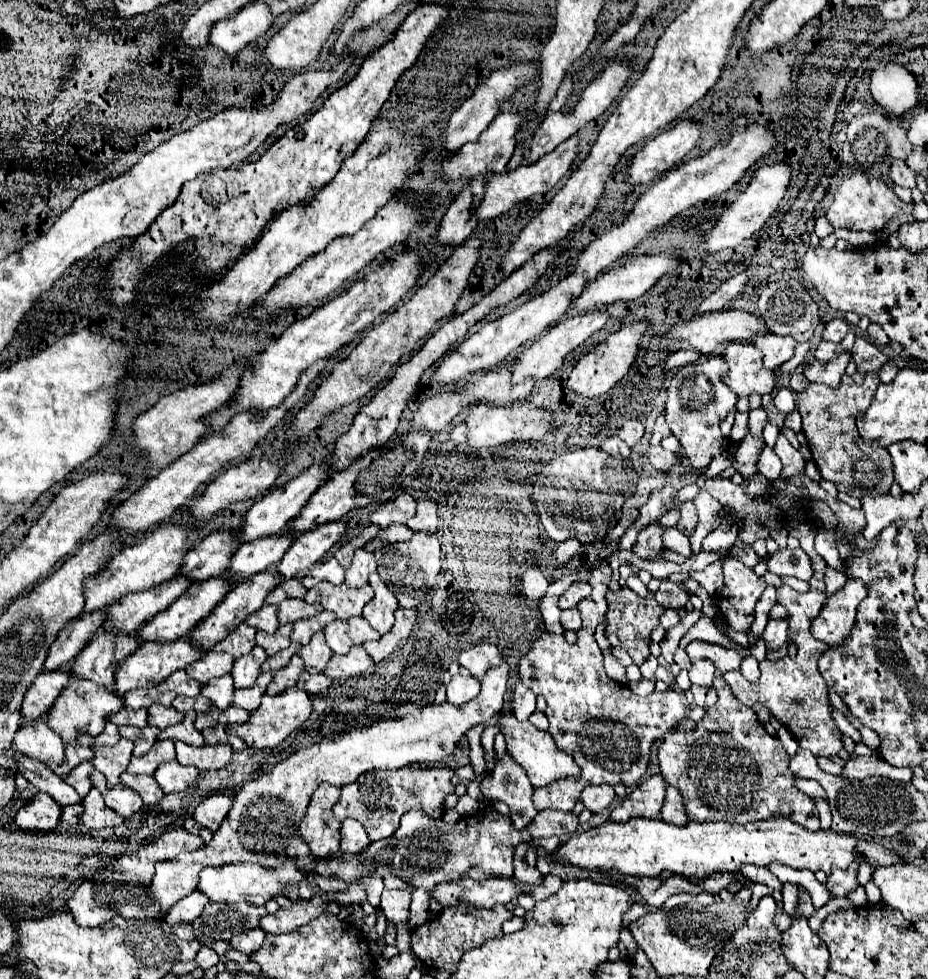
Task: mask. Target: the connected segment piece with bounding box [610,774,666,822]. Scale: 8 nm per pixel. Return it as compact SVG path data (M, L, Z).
M660 774L650 776L648 780L640 782L620 806L616 806L610 814L612 820L626 822L630 818L647 817L658 818L666 796L666 780Z

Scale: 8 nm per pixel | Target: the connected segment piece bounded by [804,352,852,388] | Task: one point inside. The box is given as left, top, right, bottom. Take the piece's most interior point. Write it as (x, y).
(830, 372)

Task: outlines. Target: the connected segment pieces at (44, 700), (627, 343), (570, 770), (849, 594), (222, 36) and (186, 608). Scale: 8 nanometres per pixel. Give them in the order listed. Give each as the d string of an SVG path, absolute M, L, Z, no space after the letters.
M68 668L38 674L38 678L34 680L34 684L30 686L30 690L24 696L22 720L24 722L40 720L46 714L46 710L54 704L54 700L58 698L62 688L68 684L68 680L70 680Z
M636 322L636 324L624 326L622 330L610 334L606 342L598 344L586 356L582 356L576 362L574 370L570 372L570 378L568 378L568 384L566 384L568 390L572 390L572 392L576 392L580 396L586 396L586 398L596 398L596 396L606 394L616 382L620 382L624 378L624 374L628 372L628 368L636 360L640 336L644 334L646 326L648 326L648 322Z
M510 712L502 714L500 724L502 724L502 734L506 738L506 748L508 748L510 756L514 760L518 760L518 764L526 770L534 788L542 788L544 784L552 784L552 782L566 778L566 776L574 776L574 778L580 776L580 770L578 770L574 756L570 756L568 752L562 752L554 744L550 732L542 732L542 730L534 728L530 722L520 722Z
M848 580L844 588L826 600L822 612L814 618L810 632L830 648L844 644L850 638L856 620L856 608L864 596L866 584L862 580Z
M248 4L240 8L238 14L218 20L218 24L210 28L208 44L222 48L226 54L236 54L240 48L264 34L272 22L274 16L266 4Z
M218 576L218 578L210 578L204 580L202 584L192 584L182 596L178 596L166 610L158 612L154 618L150 618L140 630L138 630L138 638L140 642L170 642L170 640L178 640L182 636L188 636L188 632L208 616L208 612L228 594L232 586L232 580L226 576Z

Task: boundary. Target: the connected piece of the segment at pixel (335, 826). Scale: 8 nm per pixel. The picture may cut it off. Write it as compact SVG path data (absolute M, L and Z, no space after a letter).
M320 784L312 794L306 816L298 828L300 836L308 840L314 856L330 856L340 850L340 820L332 814L338 796L340 788Z

